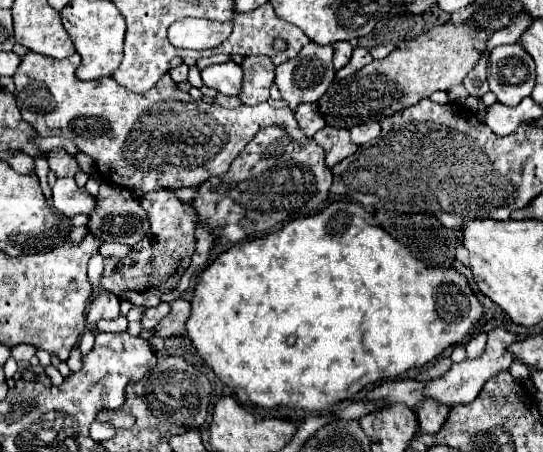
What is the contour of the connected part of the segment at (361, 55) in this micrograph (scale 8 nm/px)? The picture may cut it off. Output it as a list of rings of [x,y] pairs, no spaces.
[[[357,46],[355,50],[353,50],[353,56],[351,56],[351,60],[349,60],[349,64],[347,66],[343,66],[341,70],[337,70],[337,80],[343,80],[343,78],[347,78],[347,76],[351,76],[351,74],[355,74],[357,70],[361,70],[363,66],[367,66],[367,64],[371,64],[371,54],[365,50],[365,48],[361,48],[361,46]]]

